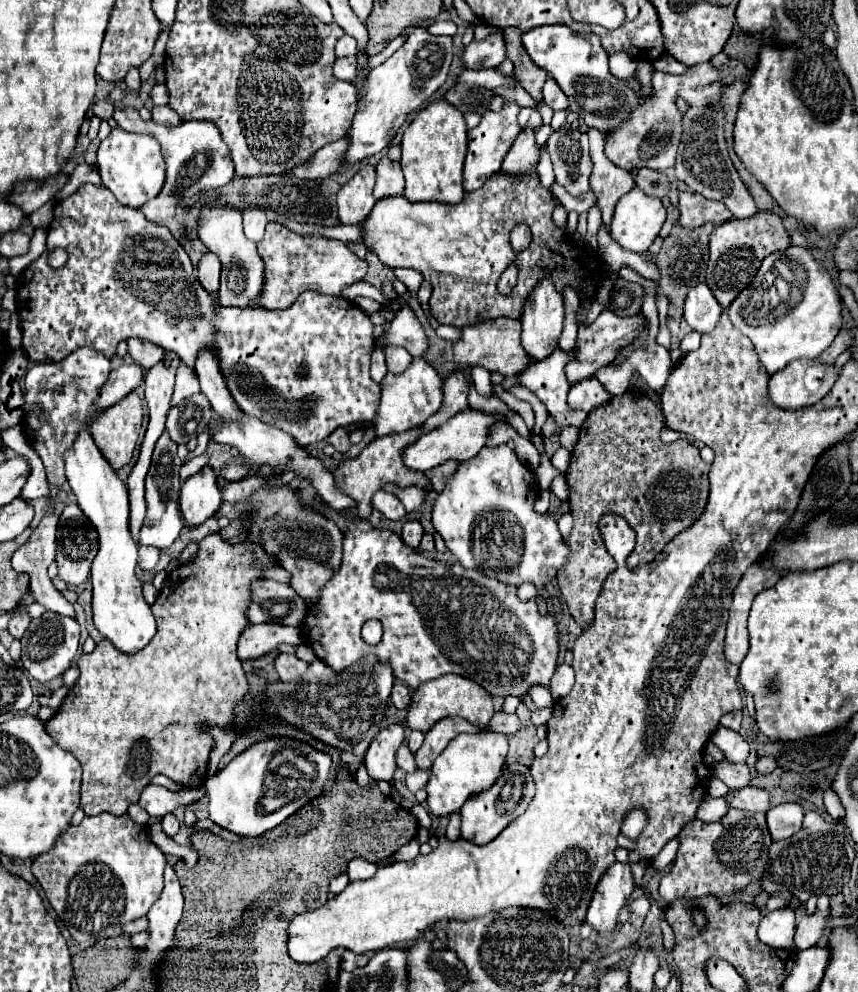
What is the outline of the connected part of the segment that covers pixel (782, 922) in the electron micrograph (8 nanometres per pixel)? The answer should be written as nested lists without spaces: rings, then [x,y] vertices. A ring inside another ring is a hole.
[[[781,908],[767,912],[759,922],[759,940],[773,948],[793,950],[795,934],[795,912],[791,908]]]

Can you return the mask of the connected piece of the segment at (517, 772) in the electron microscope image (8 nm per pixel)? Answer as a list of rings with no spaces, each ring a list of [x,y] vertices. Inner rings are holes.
[[[513,764],[509,768],[503,770],[501,778],[493,784],[493,788],[485,790],[483,794],[479,794],[473,800],[467,800],[459,812],[461,816],[461,834],[459,838],[469,840],[473,844],[487,844],[491,842],[497,834],[501,834],[509,822],[513,822],[519,814],[523,814],[523,810],[527,810],[531,798],[535,792],[535,784],[531,782],[531,774],[527,770],[527,766],[523,764]]]

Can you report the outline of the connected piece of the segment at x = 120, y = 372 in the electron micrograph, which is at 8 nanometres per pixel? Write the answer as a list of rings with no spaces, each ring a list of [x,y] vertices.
[[[123,364],[111,370],[107,382],[99,390],[99,396],[95,398],[95,410],[105,410],[117,404],[121,398],[125,398],[129,392],[135,390],[135,386],[143,380],[143,376],[145,376],[143,368],[135,364]]]

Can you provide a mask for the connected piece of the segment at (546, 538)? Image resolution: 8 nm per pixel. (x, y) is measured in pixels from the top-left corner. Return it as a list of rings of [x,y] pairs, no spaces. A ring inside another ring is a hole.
[[[509,444],[501,446],[485,446],[475,458],[461,462],[455,472],[447,476],[445,488],[433,502],[431,520],[435,530],[445,540],[447,548],[457,556],[457,560],[471,570],[479,570],[491,578],[501,582],[511,582],[519,586],[521,582],[529,580],[537,586],[539,594],[543,592],[545,584],[551,582],[557,574],[557,568],[567,560],[567,544],[557,528],[557,522],[549,514],[535,514],[533,502],[537,496],[535,474],[523,466]]]

